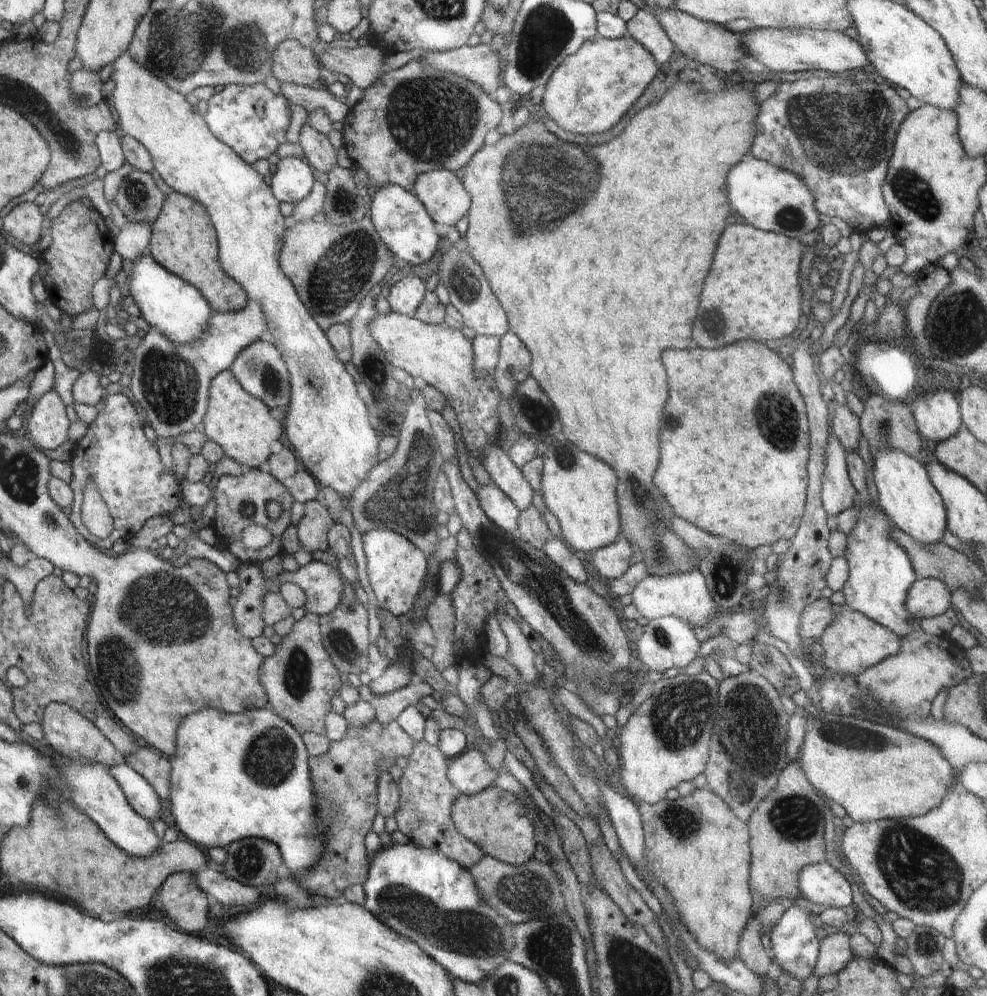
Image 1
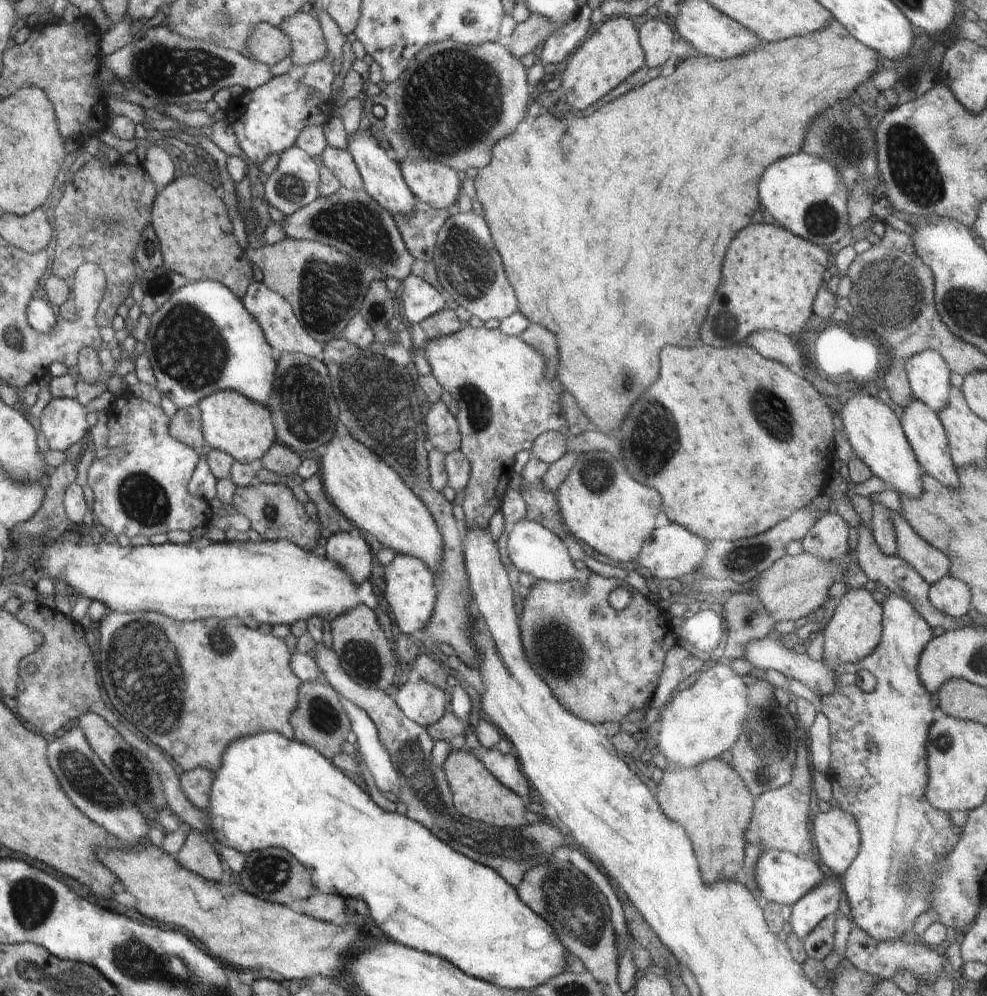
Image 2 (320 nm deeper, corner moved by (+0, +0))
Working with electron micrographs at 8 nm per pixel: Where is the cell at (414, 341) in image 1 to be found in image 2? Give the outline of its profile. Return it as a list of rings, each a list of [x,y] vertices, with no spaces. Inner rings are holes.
[[[467,324],[454,334],[427,340],[424,346],[431,373],[459,404],[456,420],[462,435],[460,449],[471,466],[471,475],[464,490],[466,496],[461,505],[465,512],[465,530],[473,527],[474,523],[482,528],[488,527],[492,515],[501,509],[504,492],[509,488],[514,456],[526,448],[531,452],[536,438],[542,433],[556,431],[568,434],[569,426],[562,402],[563,395],[568,392],[556,378],[547,377],[547,362],[539,350],[520,337],[504,334],[500,329],[488,329],[485,325],[476,328]]]

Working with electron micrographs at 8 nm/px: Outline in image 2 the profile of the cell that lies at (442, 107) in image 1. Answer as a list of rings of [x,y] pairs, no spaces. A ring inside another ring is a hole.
[[[448,39],[447,41],[433,42],[428,44],[426,48],[420,49],[398,81],[388,83],[386,89],[381,91],[380,94],[377,96],[370,96],[366,102],[363,102],[363,111],[364,116],[366,116],[368,122],[370,122],[370,130],[374,130],[376,133],[382,130],[382,134],[384,134],[385,138],[398,155],[398,161],[396,162],[400,160],[400,164],[403,164],[404,161],[425,158],[444,162],[444,164],[452,166],[452,168],[463,173],[464,170],[468,170],[468,168],[480,169],[484,168],[484,166],[488,166],[492,146],[494,146],[498,140],[502,140],[502,138],[506,138],[508,134],[512,134],[512,132],[516,130],[516,126],[520,124],[520,120],[524,118],[526,106],[528,106],[528,102],[530,102],[530,92],[528,92],[528,90],[530,90],[530,88],[528,88],[528,82],[526,82],[526,70],[524,70],[524,66],[522,66],[522,62],[518,60],[518,57],[514,56],[505,47],[500,45],[498,41],[479,45],[465,45],[464,43]]]

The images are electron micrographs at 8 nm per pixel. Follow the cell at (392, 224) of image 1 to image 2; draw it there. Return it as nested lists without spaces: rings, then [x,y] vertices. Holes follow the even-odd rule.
[[[357,130],[350,134],[348,141],[348,152],[355,159],[356,166],[359,167],[359,173],[363,177],[365,191],[380,206],[383,206],[392,216],[414,217],[416,214],[416,198],[408,186],[408,182],[403,177],[400,164],[391,158],[379,145],[378,138],[374,136],[374,130]]]

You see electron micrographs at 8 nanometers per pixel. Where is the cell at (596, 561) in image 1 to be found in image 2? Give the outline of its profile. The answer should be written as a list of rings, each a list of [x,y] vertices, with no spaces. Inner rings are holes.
[[[666,524],[652,531],[650,538],[644,541],[636,561],[644,568],[648,568],[657,582],[665,585],[667,582],[675,582],[683,574],[696,574],[697,566],[705,555],[708,545],[708,541],[692,534],[681,524]]]

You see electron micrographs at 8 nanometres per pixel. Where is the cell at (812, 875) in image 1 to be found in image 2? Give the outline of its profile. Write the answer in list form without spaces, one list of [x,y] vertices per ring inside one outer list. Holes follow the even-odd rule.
[[[769,850],[760,855],[755,864],[757,890],[765,901],[794,904],[804,893],[815,887],[824,878],[816,862],[788,851]]]

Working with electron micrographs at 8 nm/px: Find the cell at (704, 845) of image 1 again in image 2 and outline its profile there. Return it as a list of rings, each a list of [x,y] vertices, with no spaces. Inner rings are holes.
[[[716,758],[696,766],[668,762],[658,786],[658,802],[664,814],[684,826],[690,837],[704,883],[735,879],[742,868],[747,842],[745,832],[752,820],[753,796],[732,765]]]

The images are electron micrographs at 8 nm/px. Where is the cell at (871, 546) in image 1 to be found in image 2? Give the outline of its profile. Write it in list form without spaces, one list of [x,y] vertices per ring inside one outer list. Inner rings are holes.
[[[886,593],[886,601],[881,603],[883,608],[883,619],[882,619],[882,636],[880,644],[876,647],[874,652],[871,652],[868,656],[862,657],[855,663],[848,663],[847,665],[840,665],[835,667],[835,681],[836,686],[834,690],[827,695],[821,696],[822,708],[821,711],[826,715],[829,720],[829,729],[831,732],[831,761],[829,764],[829,770],[826,772],[829,778],[833,799],[836,801],[836,806],[840,807],[843,811],[850,813],[856,819],[858,828],[860,831],[860,848],[856,858],[850,863],[848,870],[843,876],[844,890],[851,908],[852,920],[854,926],[860,927],[866,934],[869,934],[876,941],[895,941],[901,936],[906,939],[912,938],[912,926],[914,926],[914,920],[920,916],[928,908],[928,902],[924,900],[930,900],[930,892],[933,888],[930,885],[930,878],[932,878],[934,863],[940,863],[939,857],[944,857],[953,847],[957,845],[960,840],[963,830],[954,826],[952,821],[949,819],[949,813],[946,811],[939,811],[929,803],[927,798],[924,798],[926,786],[929,783],[929,770],[927,761],[927,738],[928,731],[930,730],[931,724],[935,721],[935,710],[938,709],[932,702],[931,692],[924,686],[921,681],[918,665],[919,658],[921,657],[922,651],[925,646],[933,639],[931,626],[916,612],[916,609],[903,598],[900,598],[897,594]],[[860,670],[870,670],[876,677],[878,686],[874,692],[864,692],[860,689],[860,686],[856,684],[856,674]]]

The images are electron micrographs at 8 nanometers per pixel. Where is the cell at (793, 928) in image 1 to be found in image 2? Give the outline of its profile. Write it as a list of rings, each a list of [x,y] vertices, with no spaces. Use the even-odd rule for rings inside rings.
[[[823,874],[824,878],[793,905],[790,921],[793,931],[804,938],[821,920],[830,913],[838,913],[841,887]]]

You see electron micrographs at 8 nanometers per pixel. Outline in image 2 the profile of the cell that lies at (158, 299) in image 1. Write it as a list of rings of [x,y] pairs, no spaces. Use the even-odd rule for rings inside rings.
[[[194,280],[185,284],[182,288],[179,288],[174,294],[172,294],[172,296],[170,296],[170,298],[152,316],[150,316],[150,327],[148,336],[145,340],[145,354],[150,359],[151,366],[154,368],[155,377],[158,380],[157,388],[162,396],[168,396],[168,398],[176,404],[178,409],[194,407],[202,401],[204,397],[224,389],[238,391],[249,399],[253,399],[257,403],[262,403],[267,407],[273,397],[273,393],[275,392],[274,381],[276,380],[278,360],[275,349],[271,346],[271,343],[267,341],[263,327],[260,326],[255,315],[244,306],[243,299],[241,299],[235,291],[231,291],[227,286],[224,286],[224,283],[218,281]]]

